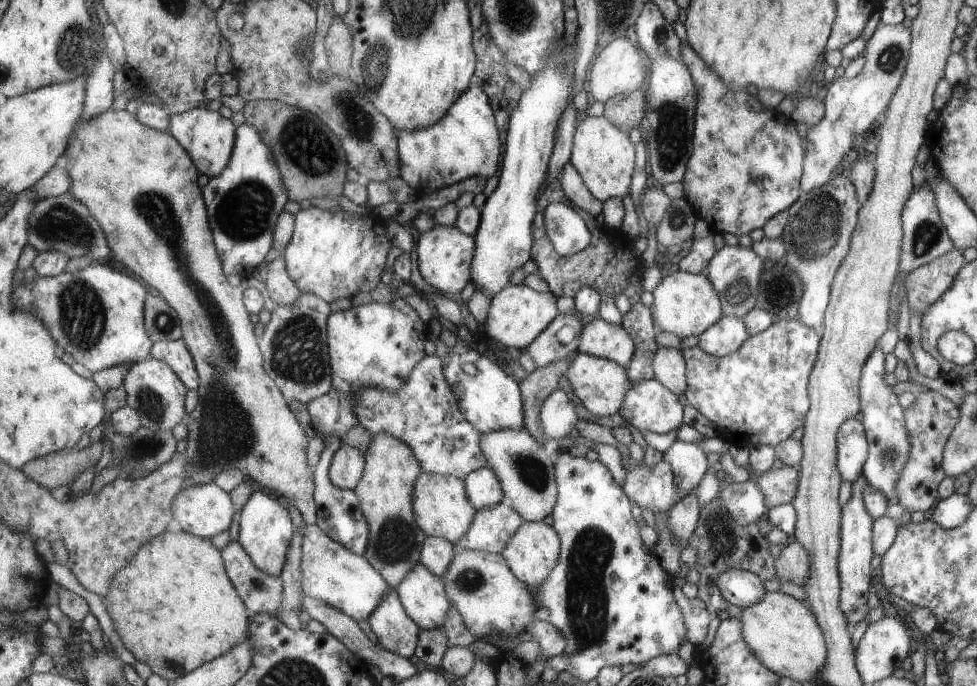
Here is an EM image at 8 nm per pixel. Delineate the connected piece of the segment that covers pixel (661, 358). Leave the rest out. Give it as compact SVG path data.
M657 348L651 360L653 379L680 400L686 387L685 364L678 349Z

